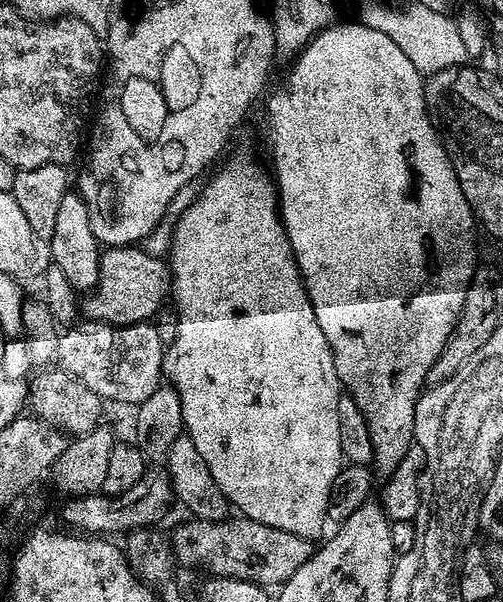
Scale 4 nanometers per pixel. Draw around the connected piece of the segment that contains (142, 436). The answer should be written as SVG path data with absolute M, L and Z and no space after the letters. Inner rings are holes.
M161 384L134 411L135 438L134 445L143 453L146 468L138 482L129 490L116 496L105 496L105 506L109 506L109 526L103 526L105 534L131 532L154 525L169 500L173 498L171 480L167 469L168 450L173 440L183 432L182 404L176 389L168 384Z

